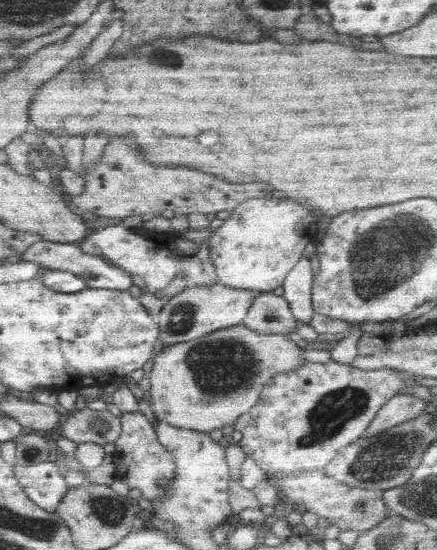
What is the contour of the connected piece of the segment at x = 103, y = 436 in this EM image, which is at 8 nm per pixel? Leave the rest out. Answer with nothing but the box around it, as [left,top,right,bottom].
[59,408,122,446]

